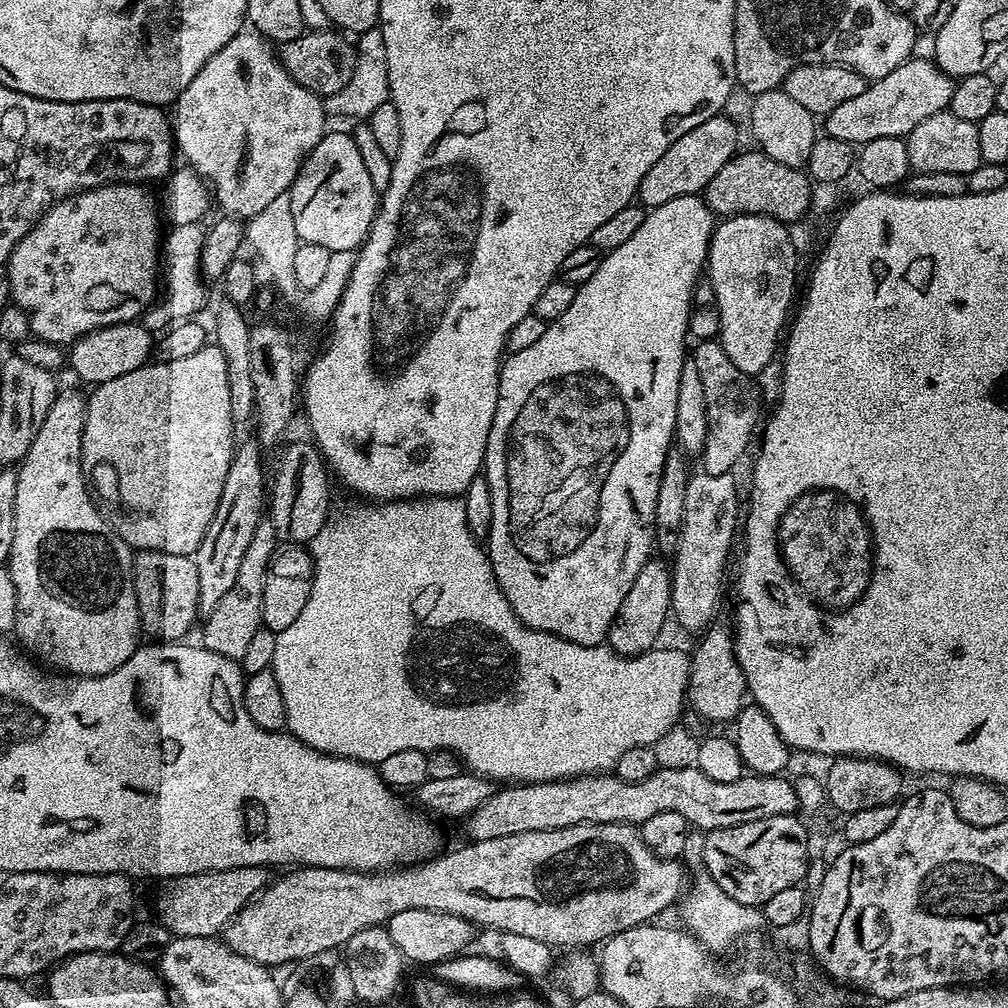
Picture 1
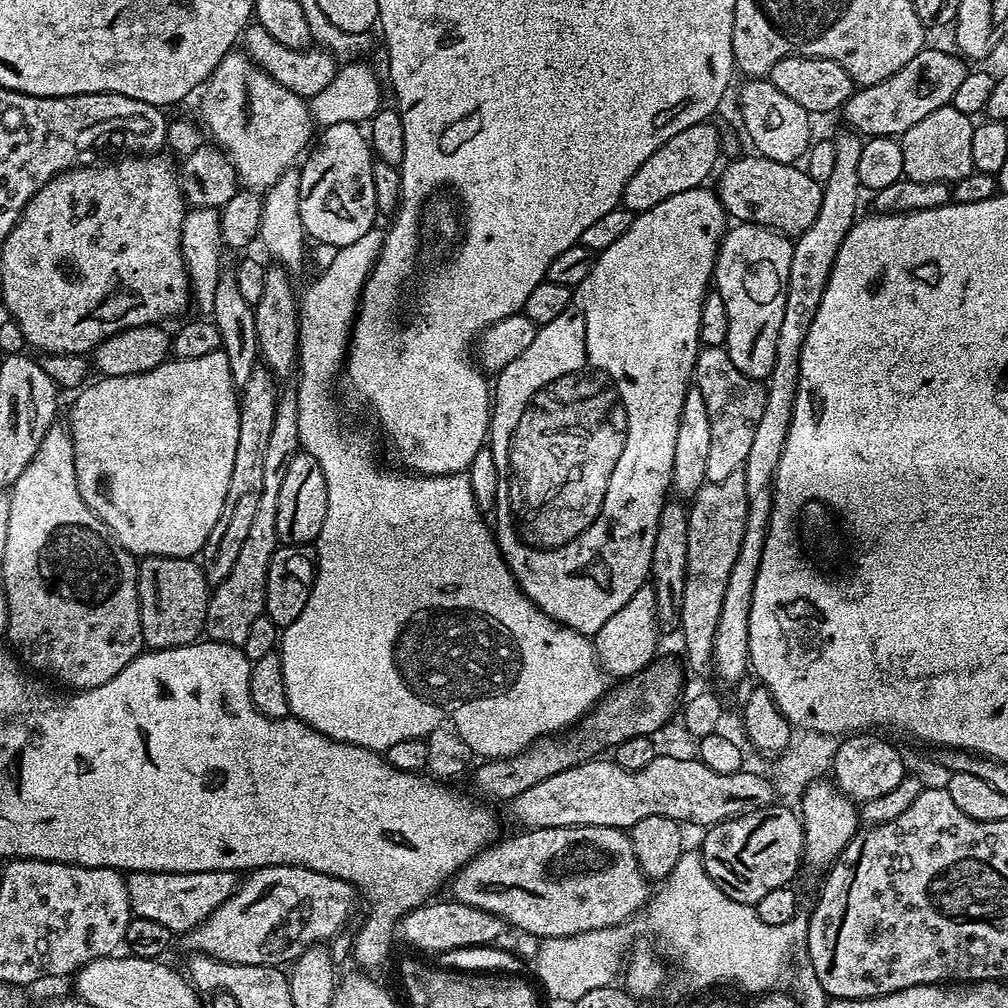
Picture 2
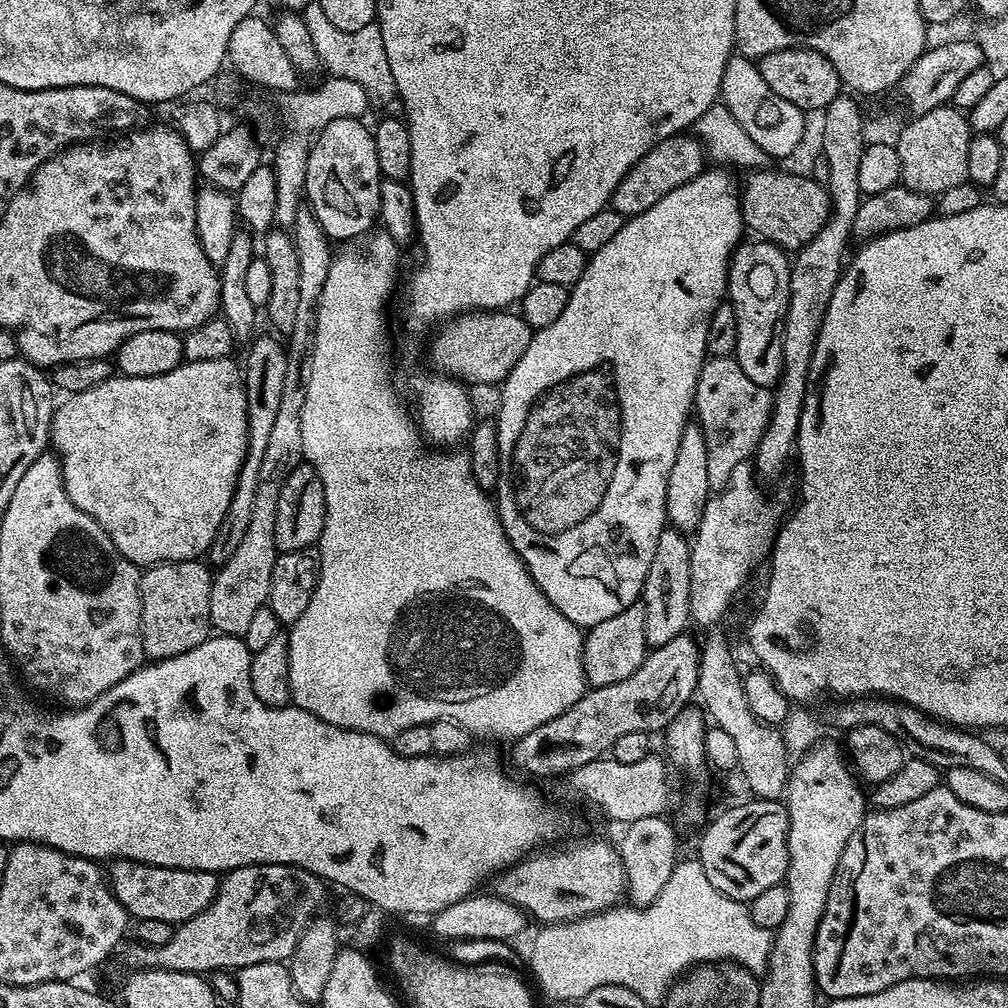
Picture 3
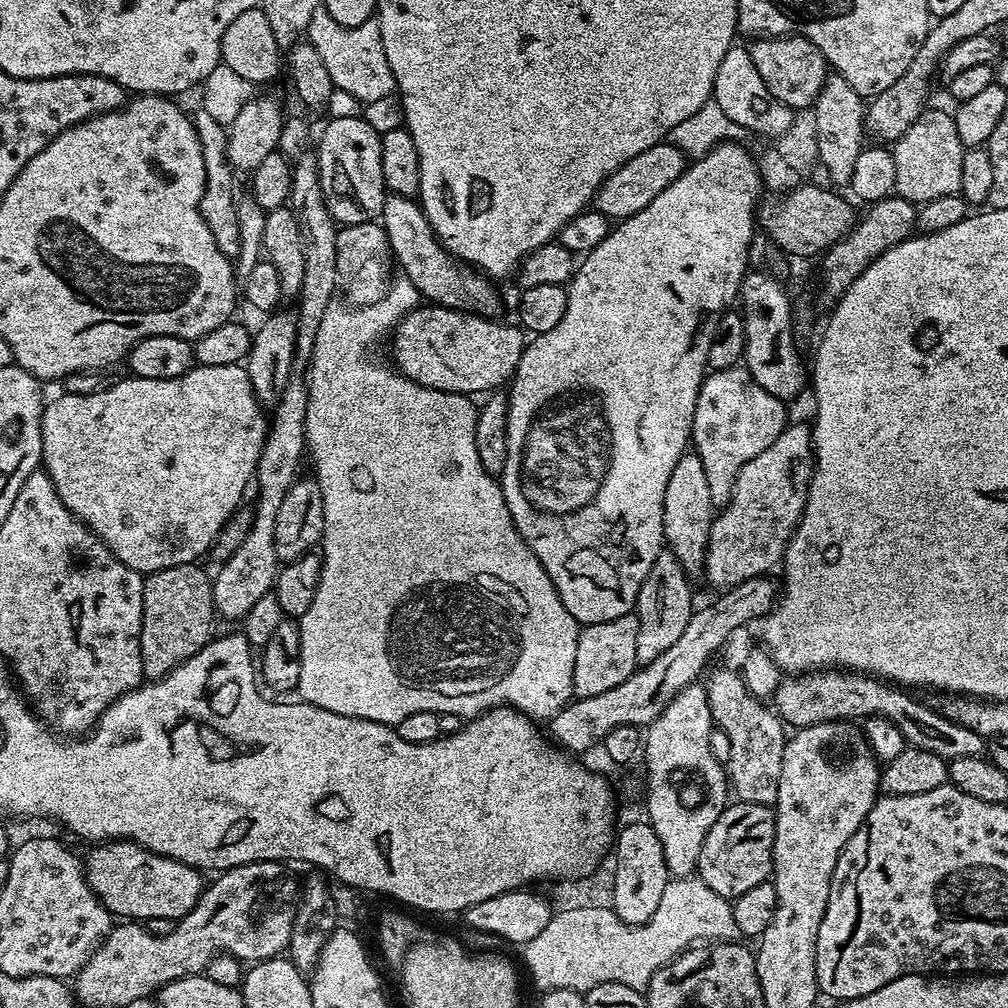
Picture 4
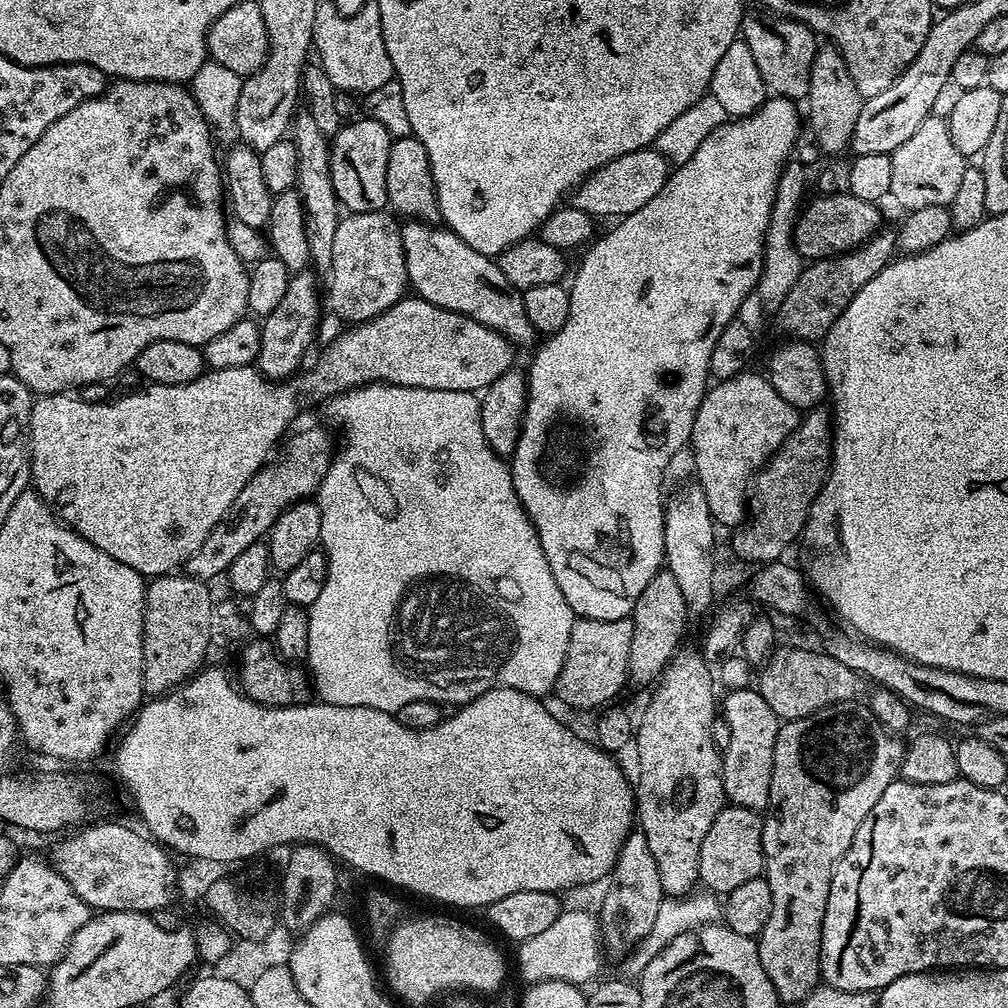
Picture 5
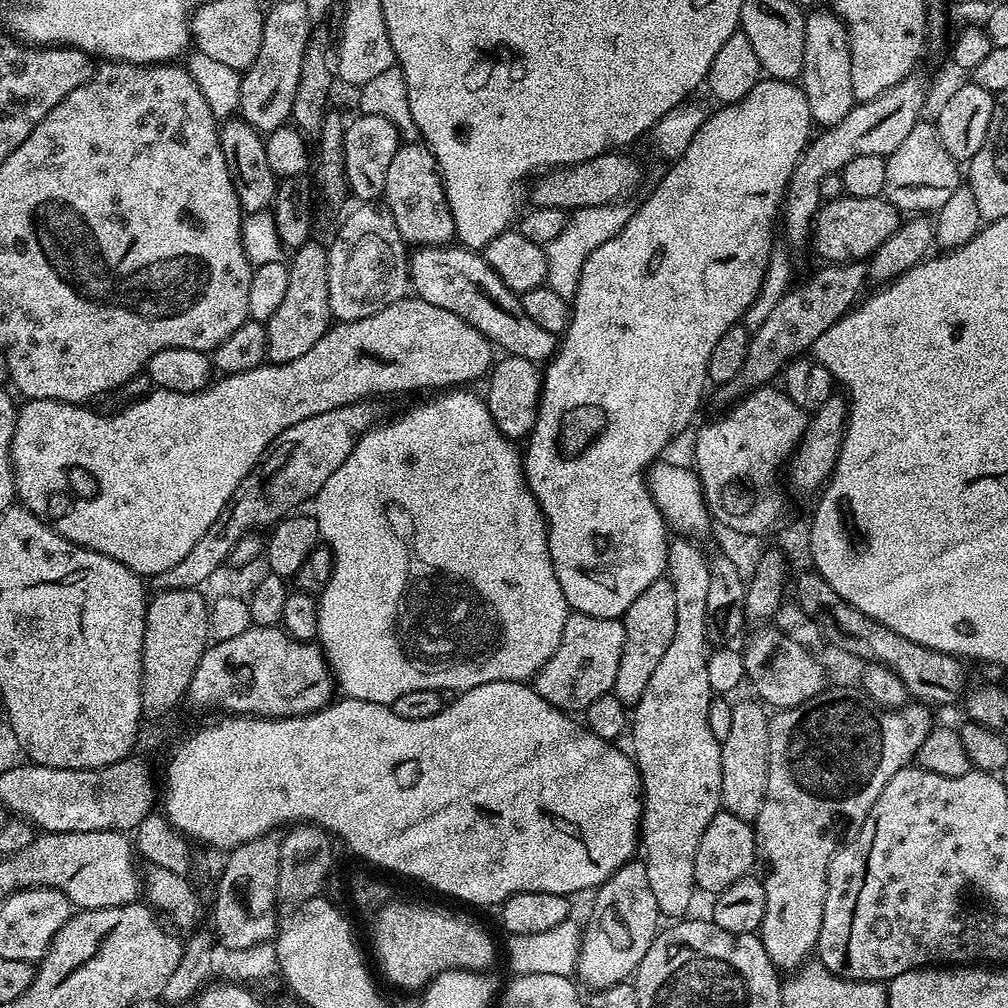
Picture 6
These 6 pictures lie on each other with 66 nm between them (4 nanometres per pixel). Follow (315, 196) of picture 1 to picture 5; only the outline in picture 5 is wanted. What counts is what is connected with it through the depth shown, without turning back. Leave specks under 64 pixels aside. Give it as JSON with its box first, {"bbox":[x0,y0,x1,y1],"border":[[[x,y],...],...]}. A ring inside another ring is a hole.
{"bbox":[330,118,392,212],"border":[[[356,118],[345,123],[336,131],[335,136],[331,137],[330,178],[341,209],[348,212],[385,211],[388,202],[386,158],[390,154],[392,141],[386,127],[367,118]]]}

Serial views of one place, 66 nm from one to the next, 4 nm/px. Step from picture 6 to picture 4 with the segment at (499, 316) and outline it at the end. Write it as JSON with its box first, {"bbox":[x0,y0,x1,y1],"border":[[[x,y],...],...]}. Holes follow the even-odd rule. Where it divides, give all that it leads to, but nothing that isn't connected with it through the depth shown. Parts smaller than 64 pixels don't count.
{"bbox":[382,195,501,318],"border":[[[385,195],[382,223],[399,271],[414,282],[425,301],[442,308],[454,308],[457,312],[473,312],[476,316],[496,318],[501,315],[500,292],[492,285],[495,283],[483,272],[453,259],[413,197]]]}

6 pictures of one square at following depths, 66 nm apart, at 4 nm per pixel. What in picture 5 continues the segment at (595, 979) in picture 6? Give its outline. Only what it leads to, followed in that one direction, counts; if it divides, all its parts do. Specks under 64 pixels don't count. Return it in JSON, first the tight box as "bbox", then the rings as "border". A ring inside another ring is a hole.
{"bbox":[598,832,666,949],"border":[[[629,832],[607,884],[608,889],[604,892],[604,901],[600,904],[600,912],[598,911],[603,943],[607,947],[609,944],[612,948],[631,949],[639,944],[646,934],[650,934],[654,918],[658,918],[658,906],[662,906],[666,898],[658,878],[658,868],[654,866],[654,854],[650,854],[650,846],[646,844],[643,832]]]}

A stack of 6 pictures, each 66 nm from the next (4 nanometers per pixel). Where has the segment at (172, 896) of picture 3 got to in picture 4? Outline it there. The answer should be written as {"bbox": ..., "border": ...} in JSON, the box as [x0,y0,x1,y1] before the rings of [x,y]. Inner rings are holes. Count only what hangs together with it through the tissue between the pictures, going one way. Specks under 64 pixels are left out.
{"bbox":[83,839,206,922],"border":[[[131,839],[100,842],[93,848],[96,849],[88,860],[86,856],[83,861],[84,879],[113,917],[128,922],[147,922],[154,918],[177,921],[198,903],[206,887],[206,880],[197,869],[168,856],[147,852]]]}

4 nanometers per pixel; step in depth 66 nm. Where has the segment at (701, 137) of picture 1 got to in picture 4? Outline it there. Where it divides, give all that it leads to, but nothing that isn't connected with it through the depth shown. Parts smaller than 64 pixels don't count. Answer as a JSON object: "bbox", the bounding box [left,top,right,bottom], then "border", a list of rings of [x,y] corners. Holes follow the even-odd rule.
{"bbox":[595,142,686,222],"border":[[[671,142],[650,146],[650,150],[642,150],[642,154],[630,158],[630,162],[626,162],[621,168],[614,170],[614,174],[605,178],[600,189],[596,191],[595,211],[612,222],[630,218],[638,214],[638,210],[646,210],[646,206],[650,206],[650,202],[654,202],[654,198],[658,198],[658,194],[662,194],[662,190],[666,190],[666,186],[670,186],[674,178],[684,173],[685,167],[686,157],[682,150],[678,150],[678,146]]]}

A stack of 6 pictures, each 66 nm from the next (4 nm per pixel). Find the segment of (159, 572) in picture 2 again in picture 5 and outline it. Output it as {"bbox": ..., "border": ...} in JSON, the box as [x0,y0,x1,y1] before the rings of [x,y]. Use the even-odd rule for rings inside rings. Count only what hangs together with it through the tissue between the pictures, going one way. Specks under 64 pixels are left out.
{"bbox":[144,574,214,697],"border":[[[187,574],[155,577],[144,589],[144,691],[149,697],[163,696],[191,680],[205,663],[204,655],[212,648],[210,616],[214,596],[207,583]]]}

